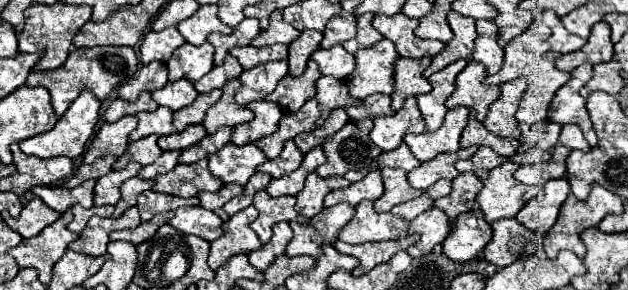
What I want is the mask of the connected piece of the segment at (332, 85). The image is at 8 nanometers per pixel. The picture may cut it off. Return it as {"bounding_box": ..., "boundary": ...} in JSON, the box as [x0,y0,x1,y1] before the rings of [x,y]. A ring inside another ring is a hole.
{"bounding_box":[315,77,359,127],"boundary":[[[321,77],[315,83],[317,89],[317,103],[321,109],[321,117],[317,119],[317,127],[323,125],[323,121],[327,119],[327,115],[335,109],[335,107],[347,107],[347,105],[359,105],[357,99],[353,99],[349,95],[349,89],[345,85],[345,81],[339,81],[335,77]]]}

